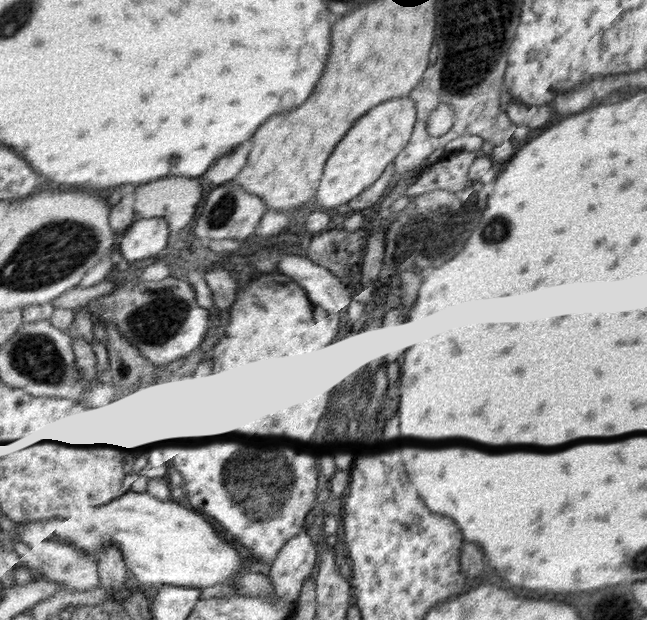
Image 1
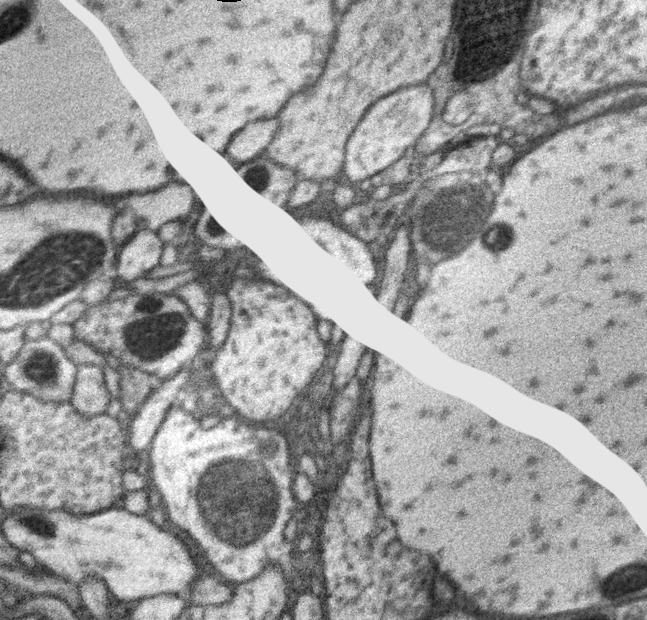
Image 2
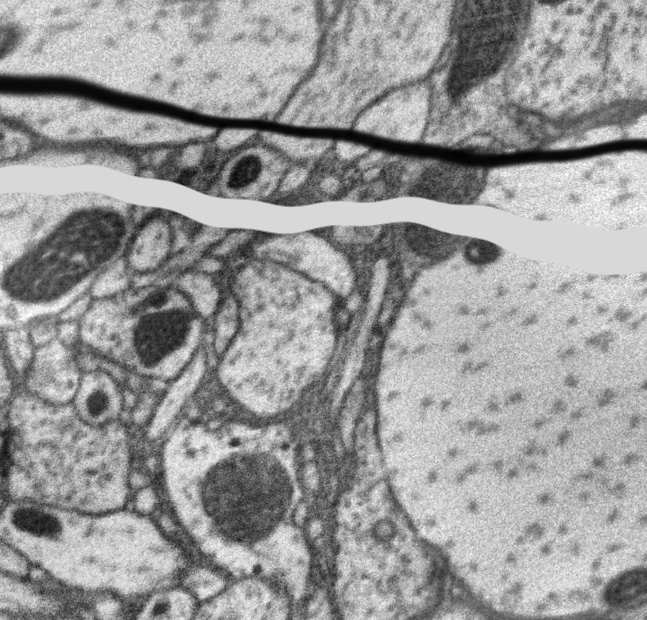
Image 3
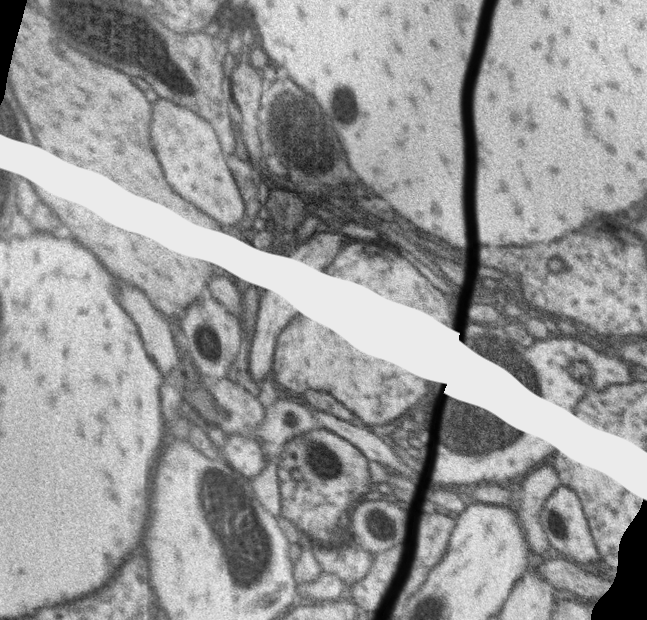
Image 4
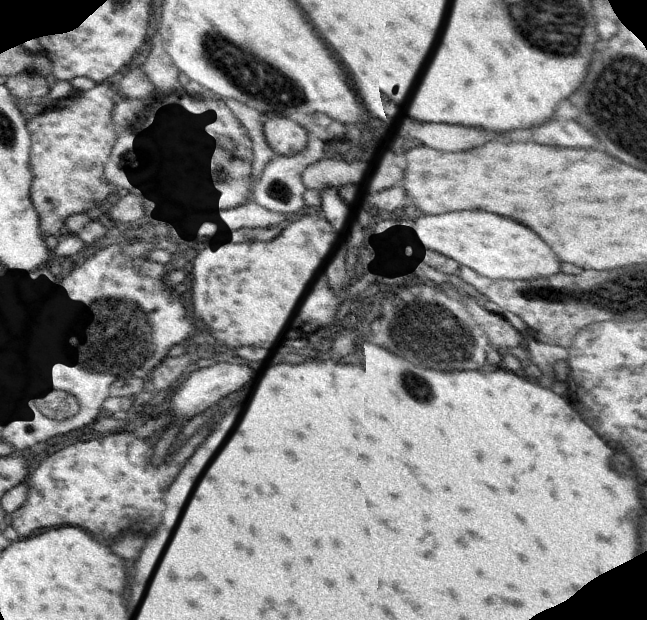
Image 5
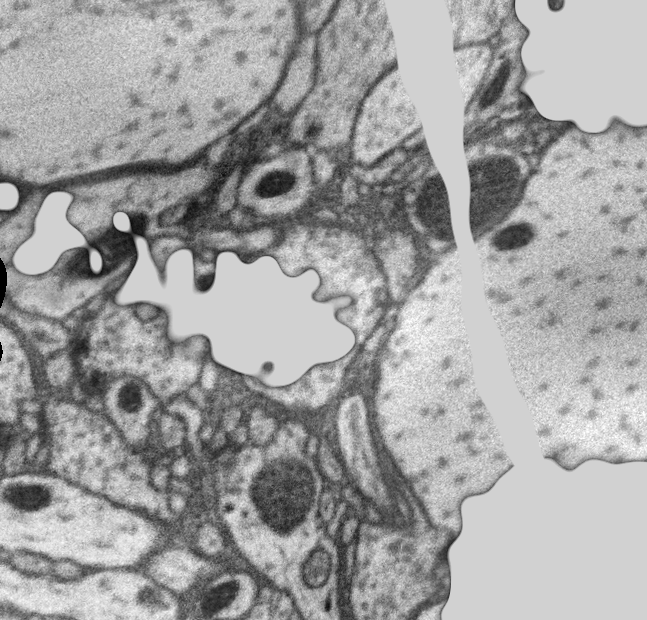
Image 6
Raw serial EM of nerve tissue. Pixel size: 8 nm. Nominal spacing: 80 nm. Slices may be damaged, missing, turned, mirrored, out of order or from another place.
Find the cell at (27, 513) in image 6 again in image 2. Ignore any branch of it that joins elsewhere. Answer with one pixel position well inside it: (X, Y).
(136, 559)

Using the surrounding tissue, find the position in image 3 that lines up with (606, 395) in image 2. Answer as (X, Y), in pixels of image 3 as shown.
(594, 408)

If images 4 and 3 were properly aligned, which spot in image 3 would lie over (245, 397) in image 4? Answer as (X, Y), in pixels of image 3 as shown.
(208, 244)

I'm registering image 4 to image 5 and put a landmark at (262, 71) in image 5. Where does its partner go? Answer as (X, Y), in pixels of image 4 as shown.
(224, 515)

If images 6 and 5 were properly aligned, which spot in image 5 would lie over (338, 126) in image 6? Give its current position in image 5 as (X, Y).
(446, 196)

